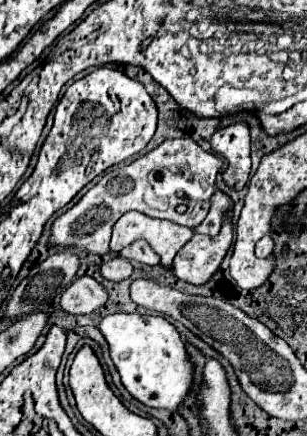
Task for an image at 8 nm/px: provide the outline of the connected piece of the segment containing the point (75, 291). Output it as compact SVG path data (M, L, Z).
M92 277L74 279L74 283L62 293L62 309L72 315L84 315L96 311L106 303L106 291Z

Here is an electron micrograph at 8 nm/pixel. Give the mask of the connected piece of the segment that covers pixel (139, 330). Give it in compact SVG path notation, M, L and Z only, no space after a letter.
M114 313L106 315L98 323L98 329L108 341L112 363L116 365L126 391L146 407L176 411L190 391L194 365L190 363L184 341L174 325L160 315L148 317L138 313Z

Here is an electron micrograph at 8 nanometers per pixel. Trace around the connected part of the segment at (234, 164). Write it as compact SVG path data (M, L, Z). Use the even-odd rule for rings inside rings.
M234 123L230 127L220 127L212 135L210 143L212 143L212 151L220 153L228 161L228 167L222 173L224 183L230 189L242 189L246 185L246 181L248 181L248 175L250 175L250 135L248 135L248 125L246 123Z

